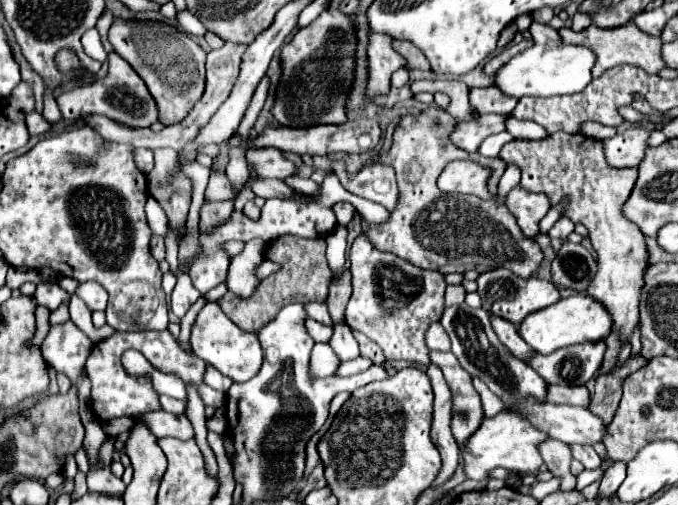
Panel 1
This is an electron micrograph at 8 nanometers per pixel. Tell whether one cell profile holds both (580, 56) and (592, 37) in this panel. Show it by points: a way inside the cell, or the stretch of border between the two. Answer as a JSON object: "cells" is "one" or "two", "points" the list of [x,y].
{"cells":"two","points":[[559,31],[560,37],[563,38],[564,43],[567,43],[568,45],[583,45],[584,47],[589,47],[596,54],[594,77]]}

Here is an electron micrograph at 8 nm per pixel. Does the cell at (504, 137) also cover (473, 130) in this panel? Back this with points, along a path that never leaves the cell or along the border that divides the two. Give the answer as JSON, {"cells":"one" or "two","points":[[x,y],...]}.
{"cells":"two","points":[[478,152],[480,145],[484,142],[484,140],[487,137],[493,134],[501,133],[502,131],[506,130]]}

